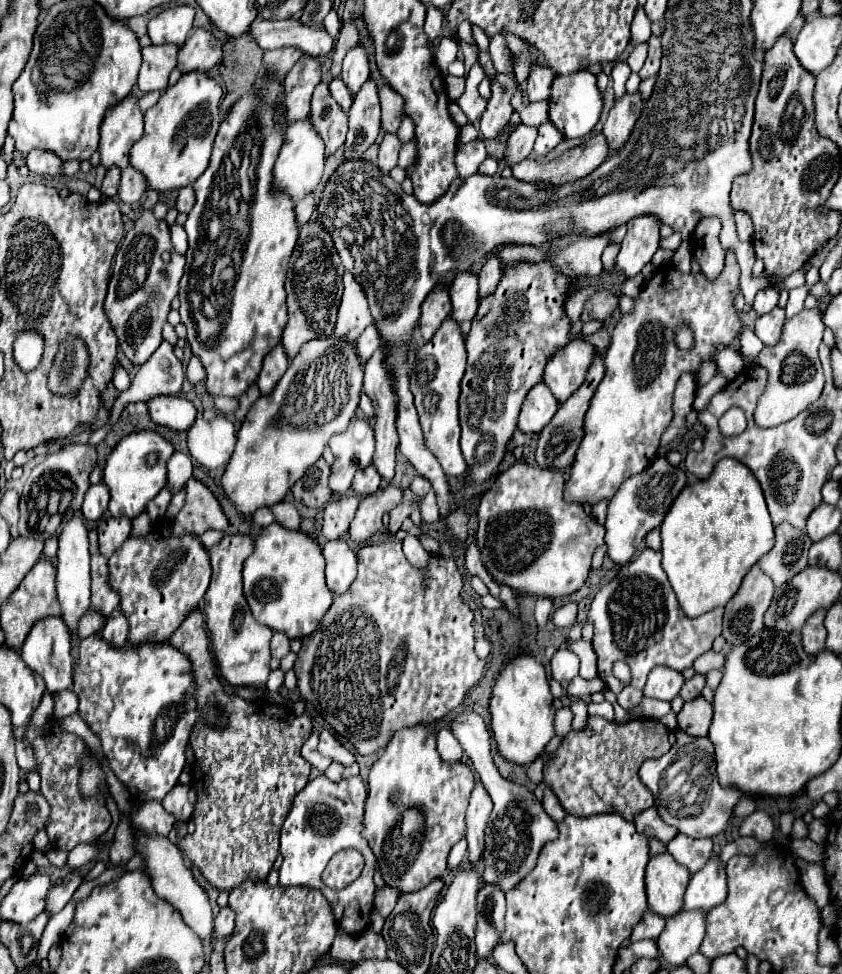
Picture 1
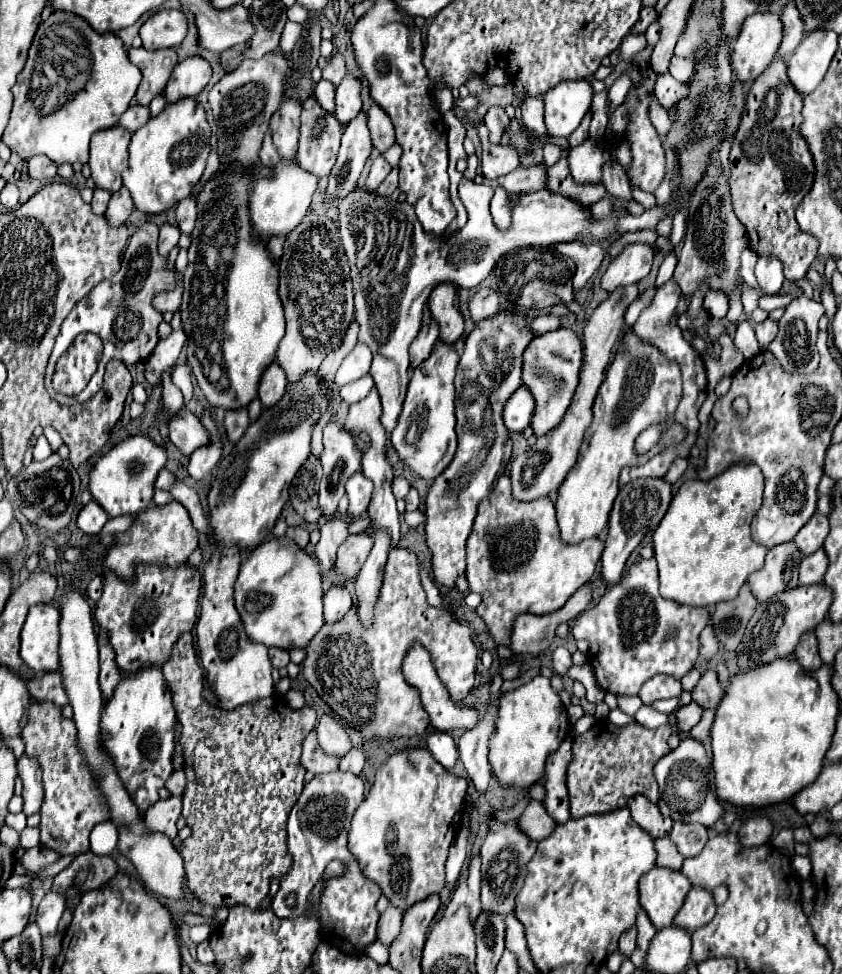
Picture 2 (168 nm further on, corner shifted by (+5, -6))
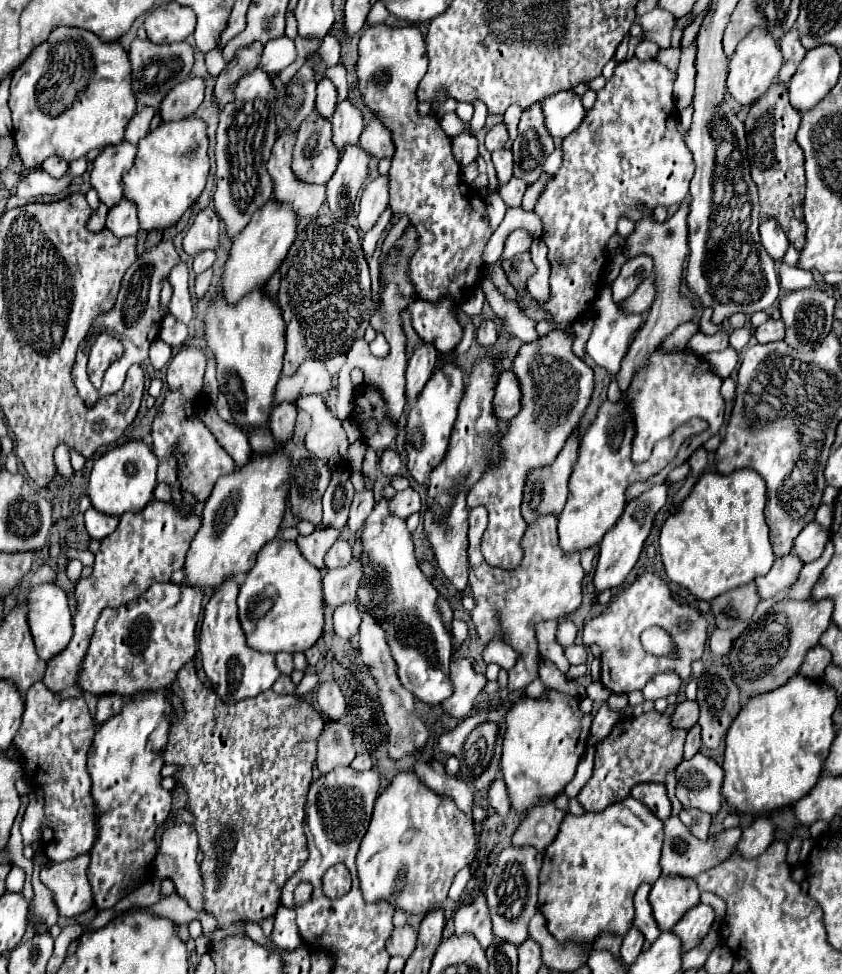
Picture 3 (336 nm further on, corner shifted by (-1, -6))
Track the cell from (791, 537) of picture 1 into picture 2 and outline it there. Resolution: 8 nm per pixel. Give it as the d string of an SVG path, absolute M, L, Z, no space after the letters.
M781 543L769 549L765 567L751 573L747 583L759 603L797 587L797 571L803 555L795 543Z

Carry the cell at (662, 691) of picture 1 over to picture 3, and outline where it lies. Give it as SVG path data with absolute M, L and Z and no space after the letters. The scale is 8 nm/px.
M665 671L665 673L657 673L655 677L649 679L649 683L643 687L643 697L649 701L667 697L671 693L677 693L681 687L681 679L679 675L673 675L673 671Z

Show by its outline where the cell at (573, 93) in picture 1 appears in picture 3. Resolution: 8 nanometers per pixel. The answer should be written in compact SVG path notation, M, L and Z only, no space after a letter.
M559 91L543 101L545 125L553 137L565 139L573 133L585 119L585 109L581 97L573 91Z

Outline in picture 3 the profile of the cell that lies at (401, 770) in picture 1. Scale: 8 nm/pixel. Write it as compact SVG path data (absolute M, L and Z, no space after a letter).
M413 771L397 773L389 787L377 797L369 829L357 853L357 873L363 899L389 901L391 905L425 915L447 899L455 873L467 867L477 851L471 821L457 805L425 787Z

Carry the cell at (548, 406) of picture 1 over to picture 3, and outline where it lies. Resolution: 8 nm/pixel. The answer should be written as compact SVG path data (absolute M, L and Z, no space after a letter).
M501 371L495 389L495 413L499 419L509 421L521 411L521 385L513 371Z

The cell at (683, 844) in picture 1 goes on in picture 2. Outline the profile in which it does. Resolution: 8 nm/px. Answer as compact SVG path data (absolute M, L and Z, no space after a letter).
M673 823L669 837L675 841L685 857L695 857L709 839L707 829L701 823Z

